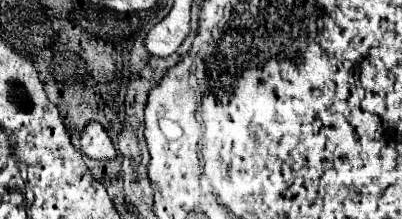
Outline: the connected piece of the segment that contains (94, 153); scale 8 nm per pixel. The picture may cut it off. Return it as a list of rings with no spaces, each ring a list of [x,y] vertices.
[[[88,122],[80,132],[80,150],[94,160],[112,160],[116,156],[114,144],[100,122]]]

